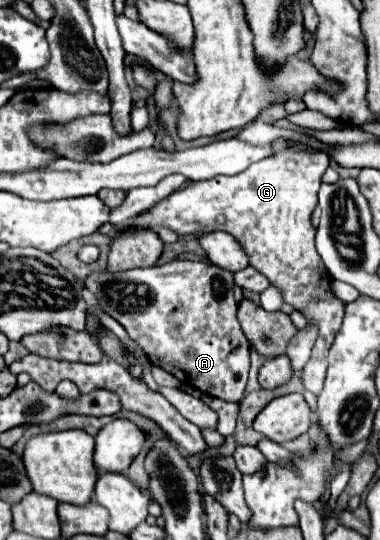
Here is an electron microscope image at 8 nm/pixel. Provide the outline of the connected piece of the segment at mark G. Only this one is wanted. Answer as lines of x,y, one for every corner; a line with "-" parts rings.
276,138
270,146
272,156
252,164
244,172
234,176
216,176
212,180
192,182
186,188
158,202
154,208
150,208
136,220
128,220
124,224
114,226
116,232
132,226
138,228
168,226
180,236
196,234
198,230
206,232
224,230
232,234
236,240
240,240
250,258
250,264
258,272
262,272
272,286
282,290
284,302
300,310
308,322
320,326
312,358
302,370
304,388
318,394
324,386
326,376
326,362
320,356
328,356
330,344
338,334
344,316
344,302
338,300
330,290
330,274
320,260
320,254
316,252
314,246
316,230
310,224
310,216
318,204
318,188
322,184
326,168
330,166
330,158
324,152
316,152
314,146
300,140

